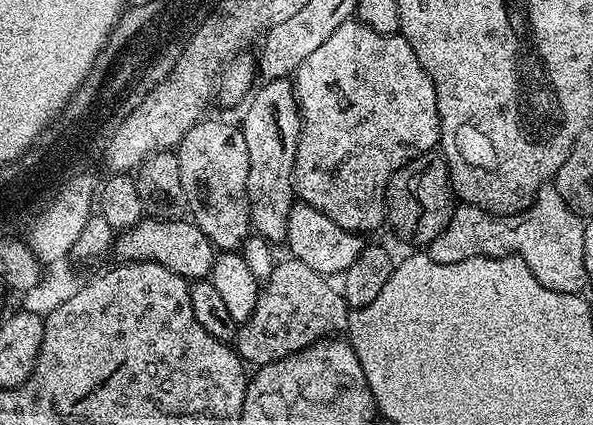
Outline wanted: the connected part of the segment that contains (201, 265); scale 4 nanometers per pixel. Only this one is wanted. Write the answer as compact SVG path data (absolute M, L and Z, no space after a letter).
M143 218L133 228L124 229L114 246L113 252L125 262L150 260L159 266L167 266L190 282L203 280L213 269L215 249L213 243L199 230L197 225L185 220L149 220Z

